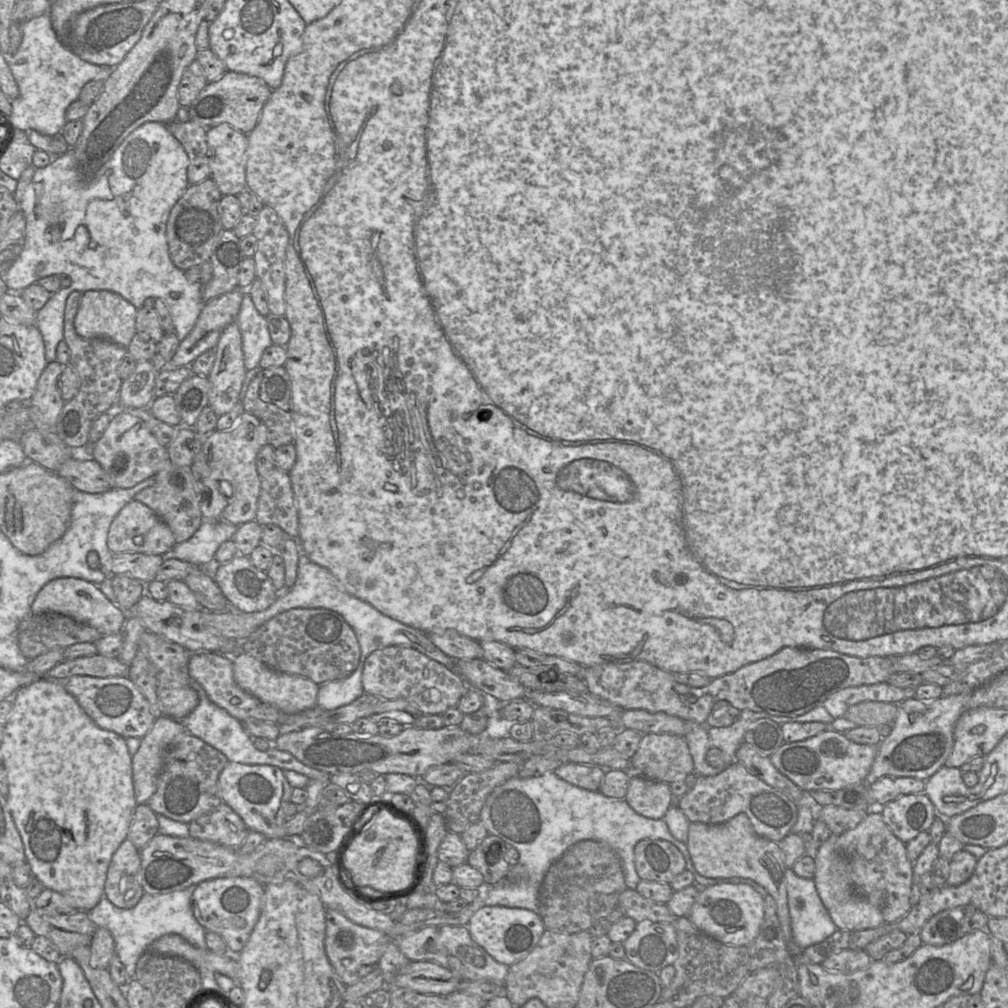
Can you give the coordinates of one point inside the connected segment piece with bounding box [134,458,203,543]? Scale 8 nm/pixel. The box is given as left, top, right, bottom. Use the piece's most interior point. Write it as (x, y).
(174, 497)

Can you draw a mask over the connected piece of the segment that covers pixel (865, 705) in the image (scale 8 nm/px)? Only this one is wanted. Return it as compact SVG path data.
M863 701L850 706L844 717L858 726L878 727L892 724L898 714L898 704L883 701Z

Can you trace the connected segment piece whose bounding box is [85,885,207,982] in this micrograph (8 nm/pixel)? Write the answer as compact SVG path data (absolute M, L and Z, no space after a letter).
M196 885L167 894L153 895L144 893L139 902L130 909L121 909L113 905L106 897L89 911L89 919L97 926L110 931L115 943L115 955L126 970L126 981L134 979L136 964L152 942L166 934L177 934L191 945L206 949L205 929L195 919L191 909L191 896Z

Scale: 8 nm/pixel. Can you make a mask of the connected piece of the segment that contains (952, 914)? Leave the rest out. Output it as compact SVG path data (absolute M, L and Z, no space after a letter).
M963 907L941 911L931 917L920 930L923 944L943 946L959 938L959 928L964 919Z

